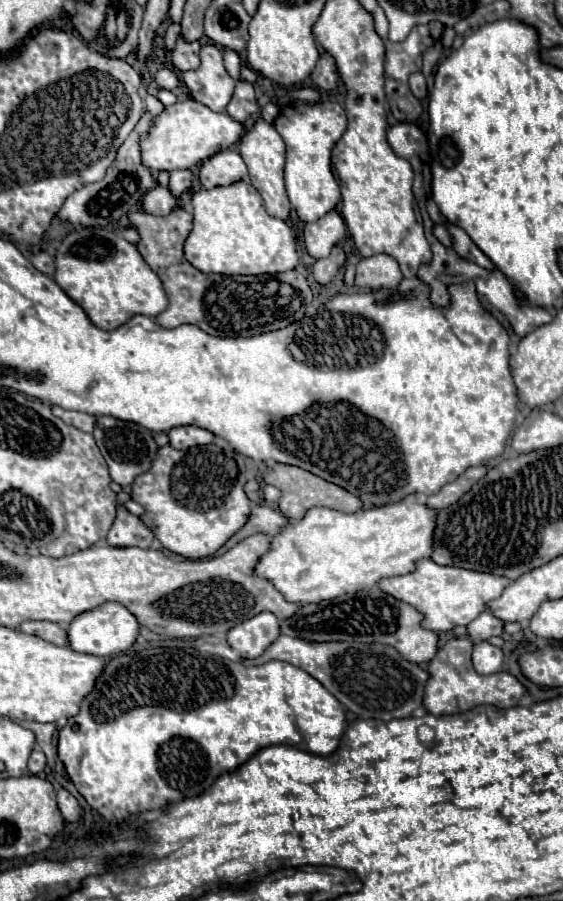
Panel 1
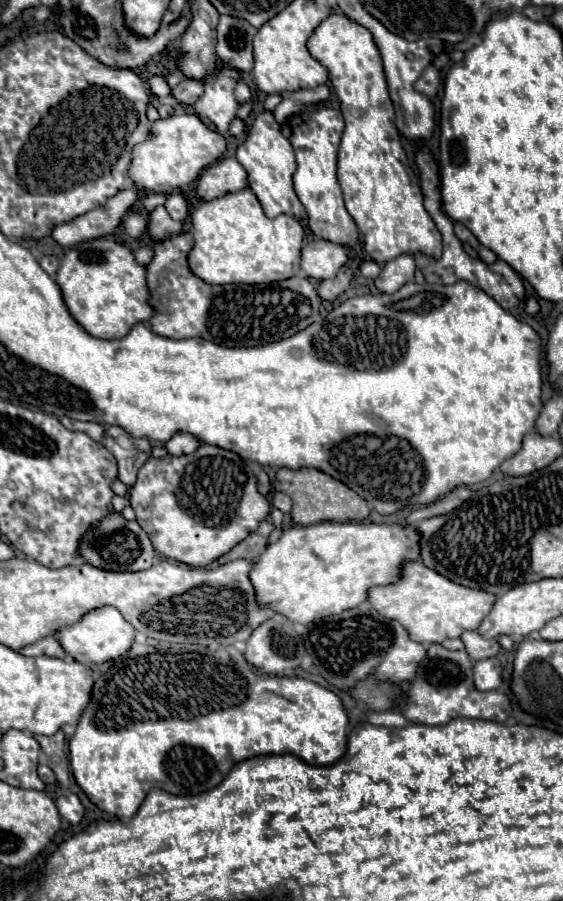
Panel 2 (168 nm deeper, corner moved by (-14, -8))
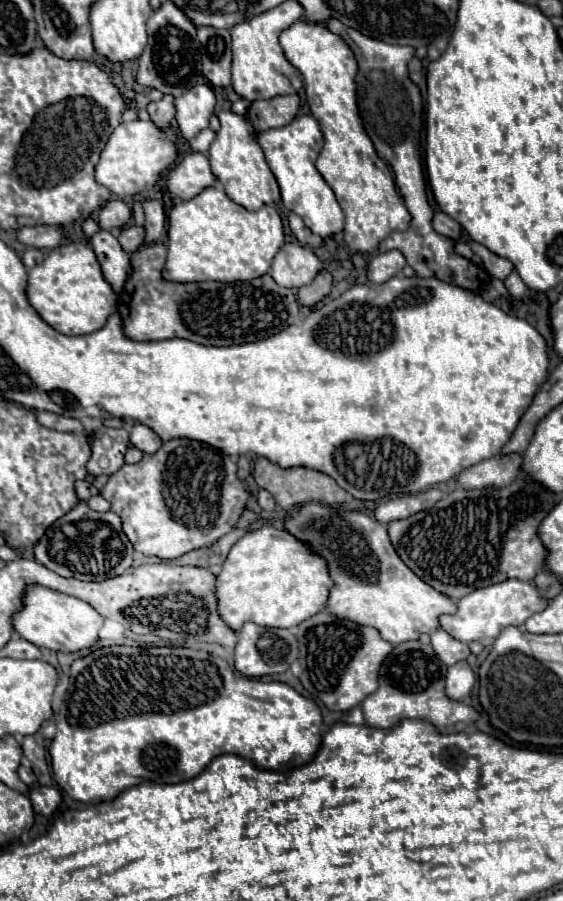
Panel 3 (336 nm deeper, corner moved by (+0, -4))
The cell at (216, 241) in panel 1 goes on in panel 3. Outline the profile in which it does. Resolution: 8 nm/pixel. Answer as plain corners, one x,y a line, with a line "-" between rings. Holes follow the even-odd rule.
212,185
168,211
168,255
162,277
172,283
250,281
268,273
282,243
284,225
274,207
264,205
250,213
236,205
220,185

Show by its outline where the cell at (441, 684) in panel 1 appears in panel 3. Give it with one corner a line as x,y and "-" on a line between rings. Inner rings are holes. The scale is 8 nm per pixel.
406,641
394,645
390,655
380,665
378,689
362,701
366,725
376,729
388,729
402,719
424,719
432,723
442,735
468,731
476,723
478,713
470,705
446,699
444,675
446,667
442,667
438,659
434,659
434,651
430,651
430,645
422,645
420,641

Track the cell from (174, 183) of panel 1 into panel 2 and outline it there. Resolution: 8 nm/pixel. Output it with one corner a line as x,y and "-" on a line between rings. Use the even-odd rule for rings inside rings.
172,193
168,195
166,199
166,209
168,213
178,219
178,221
184,221
188,217
188,201
186,201
186,195
182,193

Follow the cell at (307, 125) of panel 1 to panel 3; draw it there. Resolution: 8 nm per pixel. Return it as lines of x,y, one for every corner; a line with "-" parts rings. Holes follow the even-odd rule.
312,115
296,117
290,125
280,129
270,129
258,135
258,143
266,155
266,161
278,181
281,201
286,211
294,211
302,217
304,225
322,237
330,237
344,229
344,213
324,181
324,177
316,171
314,163
318,159
318,151
322,149
322,131

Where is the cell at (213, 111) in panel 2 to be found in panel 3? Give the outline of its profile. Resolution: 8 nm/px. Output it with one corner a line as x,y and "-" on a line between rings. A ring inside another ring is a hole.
194,85
190,91
186,91
186,95
174,99
178,133
190,141
194,135
206,129
208,119
214,113
214,105
216,97
210,85

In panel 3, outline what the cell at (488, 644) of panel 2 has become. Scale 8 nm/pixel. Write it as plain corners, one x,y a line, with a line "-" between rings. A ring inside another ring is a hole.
436,629
430,637
432,637
430,645
444,665
454,665
458,661
464,661
470,655
466,643
458,643
456,639
450,639
450,635
446,635
446,631
442,629

